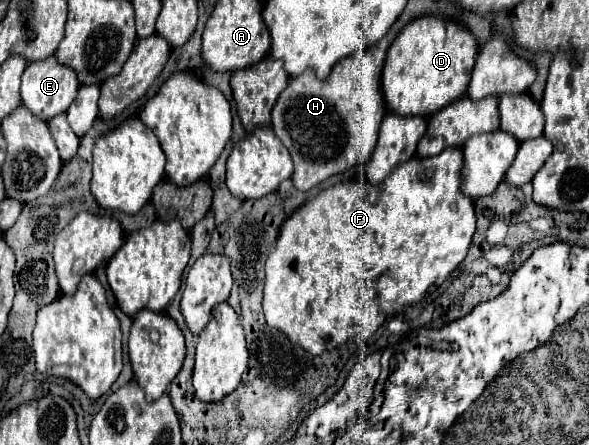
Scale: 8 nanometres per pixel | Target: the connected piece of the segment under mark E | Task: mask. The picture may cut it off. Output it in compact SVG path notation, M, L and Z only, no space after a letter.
M53 55L47 59L41 59L41 61L29 63L23 77L21 77L23 105L43 121L49 121L51 117L59 115L59 113L65 113L67 107L71 105L71 101L75 99L77 89L79 89L79 81L75 77L75 71L59 65Z

